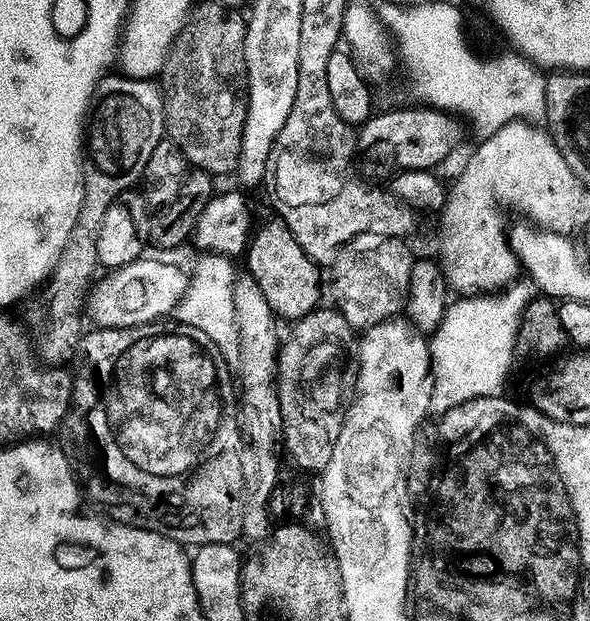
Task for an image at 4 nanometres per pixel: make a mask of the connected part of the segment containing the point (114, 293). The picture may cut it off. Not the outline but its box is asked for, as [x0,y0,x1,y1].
[88,260,188,330]

